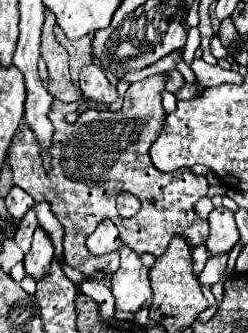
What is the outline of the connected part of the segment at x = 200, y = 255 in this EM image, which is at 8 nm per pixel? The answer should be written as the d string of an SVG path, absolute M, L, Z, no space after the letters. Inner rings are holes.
M204 245L200 247L192 247L192 259L194 259L194 273L200 275L204 269L204 263L208 259L208 249Z

